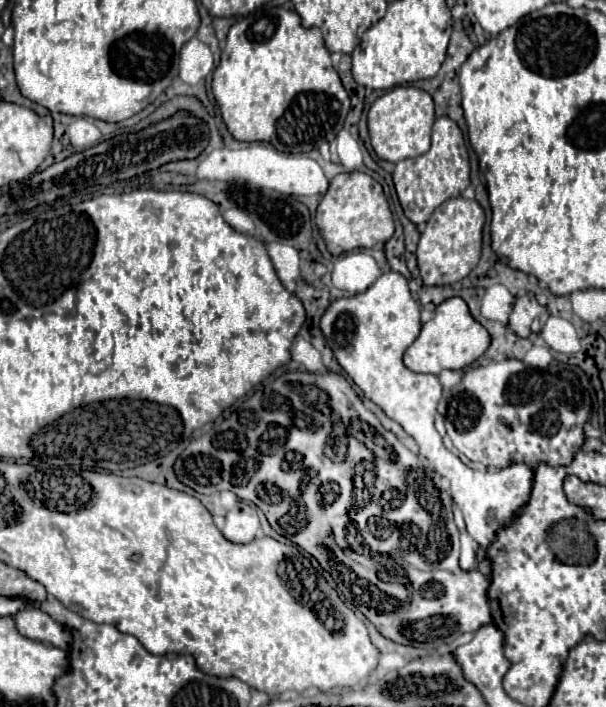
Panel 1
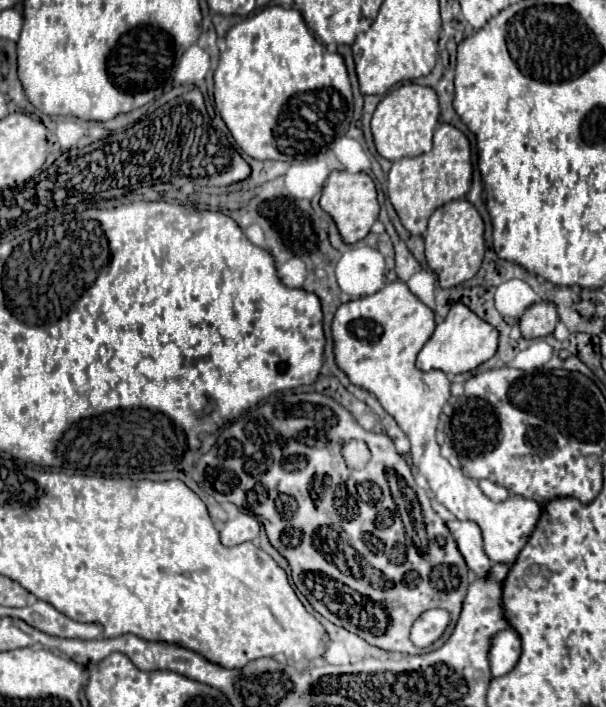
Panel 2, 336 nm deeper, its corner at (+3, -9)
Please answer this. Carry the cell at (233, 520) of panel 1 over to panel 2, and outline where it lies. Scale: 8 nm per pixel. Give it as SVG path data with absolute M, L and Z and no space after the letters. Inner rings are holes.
M240 514L236 520L228 520L220 530L224 546L236 546L244 540L254 540L258 536L258 520L252 514Z

